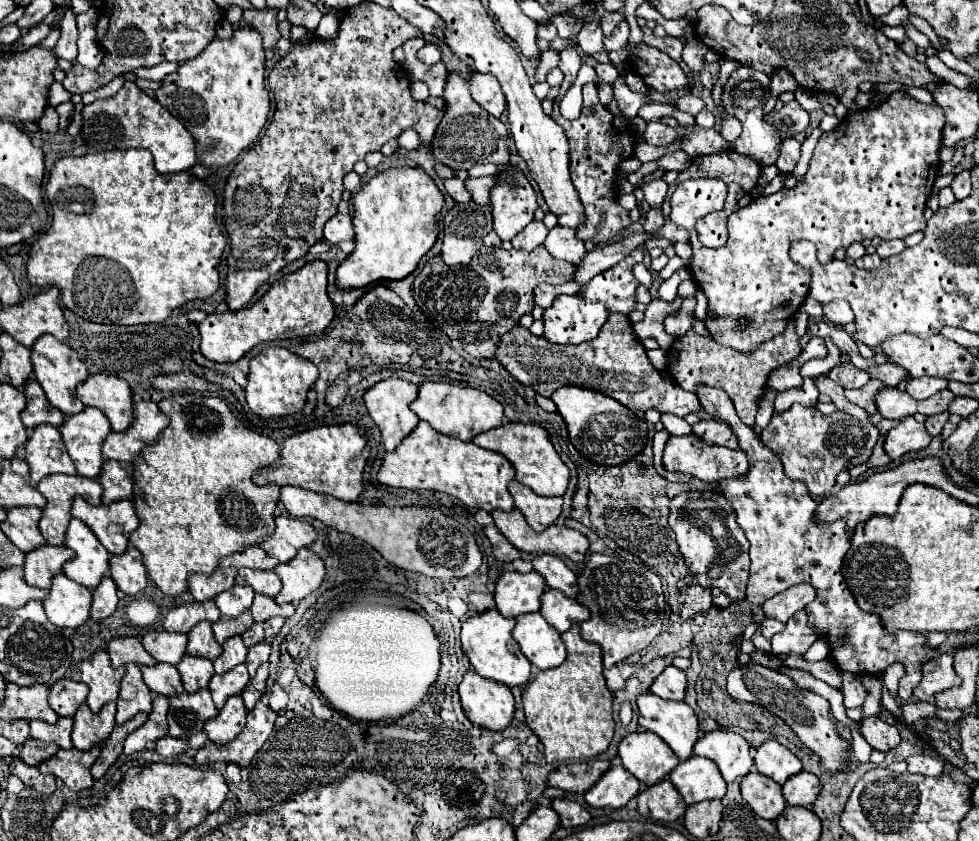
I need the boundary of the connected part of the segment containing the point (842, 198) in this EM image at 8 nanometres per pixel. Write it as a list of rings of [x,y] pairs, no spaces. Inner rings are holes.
[[[897,91],[889,95],[877,109],[863,109],[849,113],[845,121],[831,133],[823,133],[809,171],[803,183],[795,189],[783,189],[775,195],[759,197],[747,207],[729,215],[729,239],[721,249],[707,249],[699,243],[695,221],[703,215],[720,211],[727,196],[725,183],[718,178],[689,179],[677,185],[671,197],[671,221],[685,227],[691,235],[693,259],[689,269],[697,285],[705,291],[709,307],[717,311],[717,319],[707,319],[705,325],[713,333],[713,339],[725,347],[739,351],[753,351],[759,343],[781,333],[809,293],[809,269],[793,263],[789,259],[789,247],[797,239],[807,239],[817,247],[819,263],[829,263],[839,247],[849,247],[863,239],[905,239],[915,231],[923,231],[927,221],[923,217],[925,203],[931,195],[933,181],[939,171],[939,149],[941,131],[945,125],[945,115],[939,105],[925,105],[917,99]],[[747,317],[749,327],[739,333],[737,319]]]

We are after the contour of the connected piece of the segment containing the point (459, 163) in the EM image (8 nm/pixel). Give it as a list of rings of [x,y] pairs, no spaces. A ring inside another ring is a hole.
[[[451,73],[447,77],[443,99],[447,103],[447,109],[431,143],[435,161],[451,167],[453,171],[459,171],[459,169],[467,171],[477,163],[507,165],[509,145],[511,145],[509,131],[499,119],[491,117],[479,103],[473,101],[471,91],[469,91],[469,81],[465,81],[459,73]]]

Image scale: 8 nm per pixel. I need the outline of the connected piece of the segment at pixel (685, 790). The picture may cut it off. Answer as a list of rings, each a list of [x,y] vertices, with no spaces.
[[[689,757],[681,761],[669,775],[675,789],[681,793],[687,805],[707,799],[723,799],[725,781],[717,771],[715,763],[705,757]]]

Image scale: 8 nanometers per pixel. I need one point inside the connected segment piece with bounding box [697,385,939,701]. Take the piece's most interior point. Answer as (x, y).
(788, 547)

